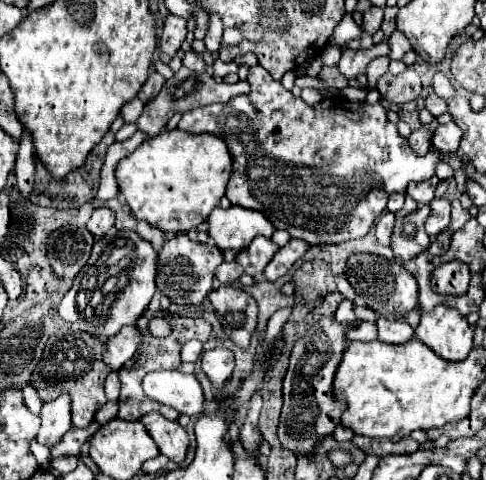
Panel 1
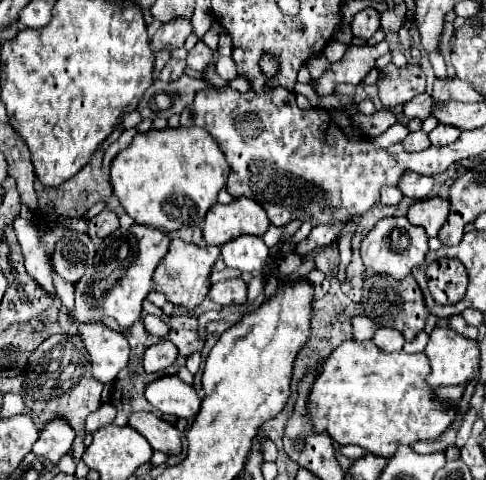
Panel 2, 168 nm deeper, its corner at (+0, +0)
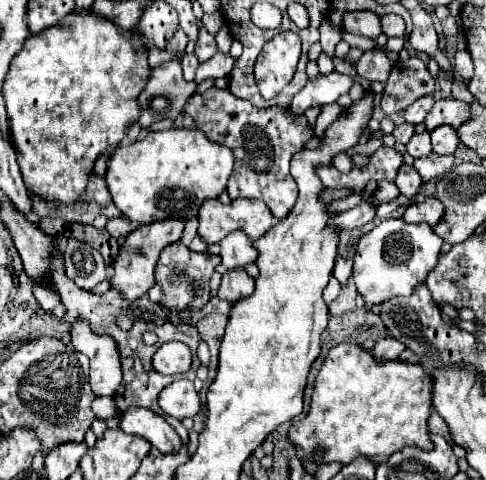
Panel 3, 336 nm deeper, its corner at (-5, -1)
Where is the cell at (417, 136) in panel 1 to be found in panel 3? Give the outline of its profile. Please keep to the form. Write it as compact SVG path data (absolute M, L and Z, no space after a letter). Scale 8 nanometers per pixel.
M424 132L424 134L414 134L410 138L410 142L406 144L406 152L412 156L412 158L424 158L432 152L432 146L430 146L430 134Z

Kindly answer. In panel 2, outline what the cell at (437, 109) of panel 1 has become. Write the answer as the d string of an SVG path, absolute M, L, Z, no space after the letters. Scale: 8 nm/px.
M421 93L421 95L413 97L409 103L403 105L403 115L405 115L407 119L415 119L415 117L417 117L417 119L425 119L425 117L431 115L433 103L435 103L435 99L433 99L431 95Z

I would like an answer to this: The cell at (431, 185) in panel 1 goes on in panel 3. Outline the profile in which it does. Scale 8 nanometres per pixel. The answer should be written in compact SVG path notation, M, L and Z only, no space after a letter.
M404 164L400 170L398 170L398 176L394 180L394 184L398 186L400 194L412 198L420 192L420 186L422 186L422 176L418 174L418 170L414 166L408 166Z

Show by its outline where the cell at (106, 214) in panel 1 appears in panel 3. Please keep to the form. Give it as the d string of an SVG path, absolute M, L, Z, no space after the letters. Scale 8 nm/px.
M112 218L112 220L108 220L108 224L106 224L106 230L110 232L110 236L114 236L116 240L118 238L124 238L130 230L132 230L132 224L130 224L130 220L126 220L126 218Z

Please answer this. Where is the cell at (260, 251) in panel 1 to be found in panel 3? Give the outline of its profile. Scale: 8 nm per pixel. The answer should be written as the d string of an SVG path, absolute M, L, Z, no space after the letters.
M232 232L218 244L212 244L208 248L208 252L220 254L222 264L228 270L246 268L248 264L254 264L258 260L258 250L254 248L254 244L248 240L248 236L244 232Z

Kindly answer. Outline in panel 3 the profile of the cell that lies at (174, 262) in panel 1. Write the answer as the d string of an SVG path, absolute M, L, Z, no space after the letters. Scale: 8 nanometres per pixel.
M174 242L166 246L160 254L158 266L156 266L156 282L160 284L164 296L162 296L162 306L168 310L200 310L206 306L210 300L210 276L214 274L214 268L220 264L218 256L208 254L208 252L192 252L188 246L182 242Z

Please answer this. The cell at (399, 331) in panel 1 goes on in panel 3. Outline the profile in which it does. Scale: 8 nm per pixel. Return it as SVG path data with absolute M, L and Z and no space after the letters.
M382 338L382 340L376 342L372 352L378 360L396 360L404 352L404 348L406 346L398 340L394 340L394 338Z

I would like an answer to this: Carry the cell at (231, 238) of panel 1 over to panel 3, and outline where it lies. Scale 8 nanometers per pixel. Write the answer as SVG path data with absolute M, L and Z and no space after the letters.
M238 198L228 206L220 200L206 200L198 212L198 222L198 236L208 244L216 244L234 230L242 230L250 240L258 240L274 226L274 216L262 200Z

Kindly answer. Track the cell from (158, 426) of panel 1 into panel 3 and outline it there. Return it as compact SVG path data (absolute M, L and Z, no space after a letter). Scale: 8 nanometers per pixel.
M128 408L120 416L120 428L126 434L146 438L154 448L162 452L178 452L182 448L182 440L176 430L162 416L148 408Z

